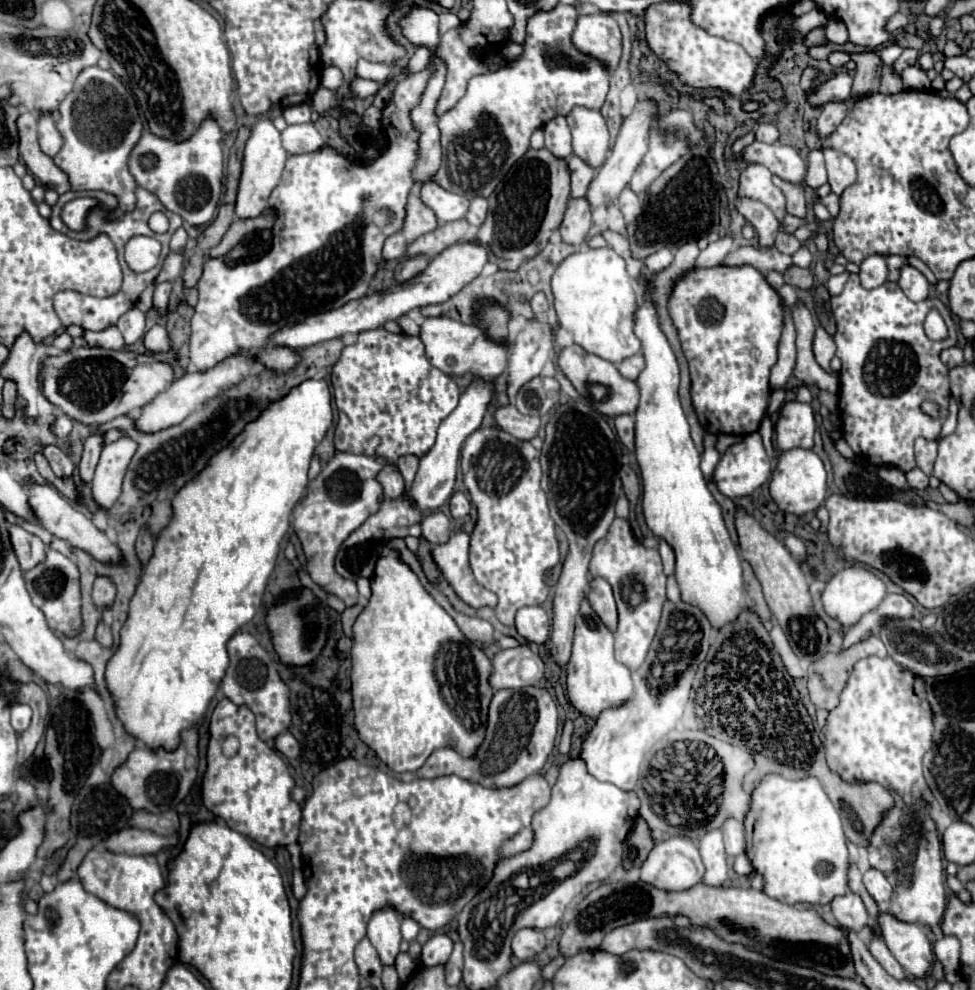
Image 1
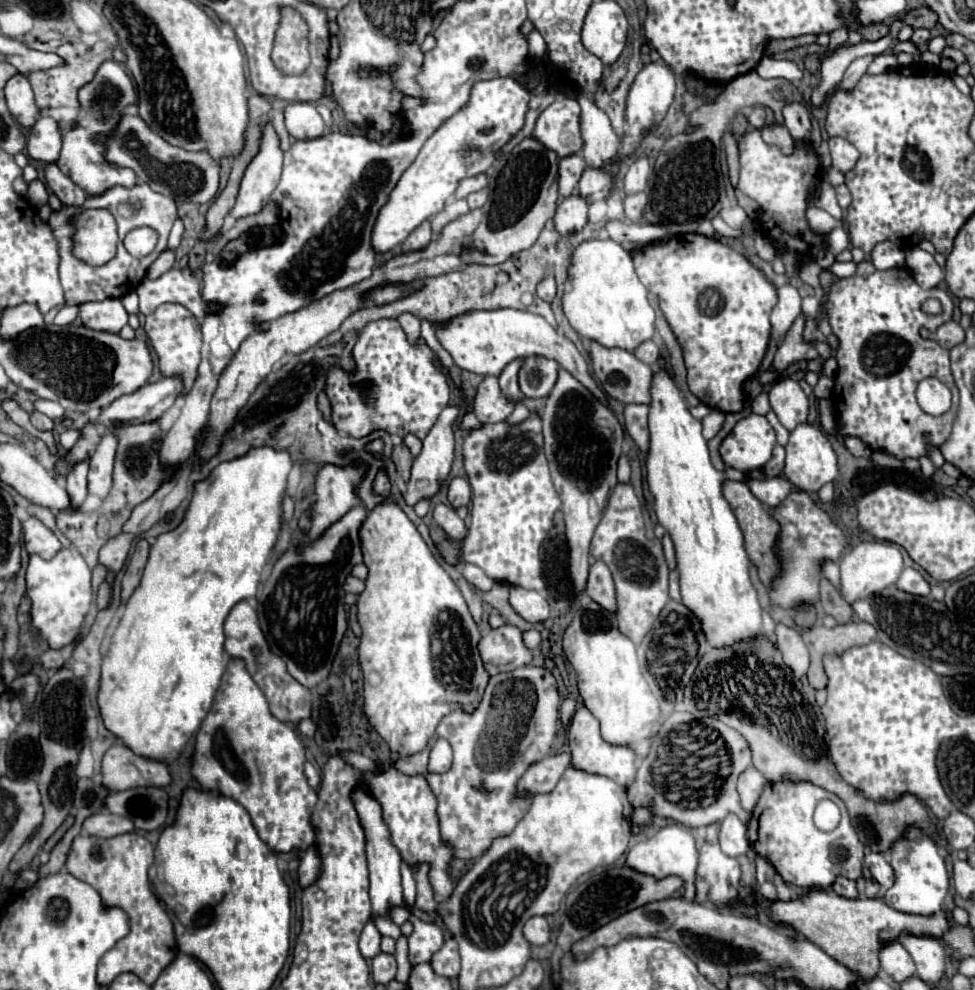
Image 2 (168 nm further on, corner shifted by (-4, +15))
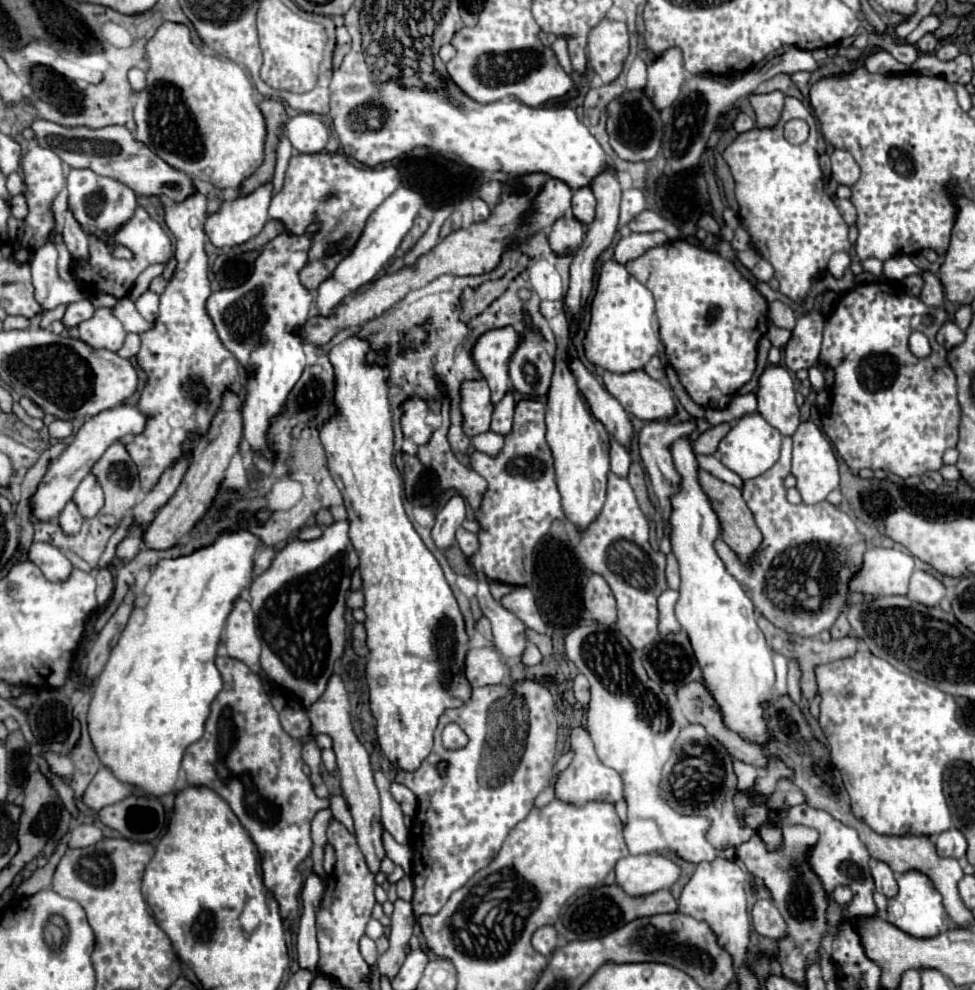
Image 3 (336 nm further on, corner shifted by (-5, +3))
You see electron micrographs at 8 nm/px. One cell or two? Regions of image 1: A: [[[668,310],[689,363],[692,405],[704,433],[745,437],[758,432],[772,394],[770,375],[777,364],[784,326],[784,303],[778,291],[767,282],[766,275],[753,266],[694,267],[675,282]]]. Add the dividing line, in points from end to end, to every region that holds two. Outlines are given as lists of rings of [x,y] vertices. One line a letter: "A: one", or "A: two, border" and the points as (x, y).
A: one

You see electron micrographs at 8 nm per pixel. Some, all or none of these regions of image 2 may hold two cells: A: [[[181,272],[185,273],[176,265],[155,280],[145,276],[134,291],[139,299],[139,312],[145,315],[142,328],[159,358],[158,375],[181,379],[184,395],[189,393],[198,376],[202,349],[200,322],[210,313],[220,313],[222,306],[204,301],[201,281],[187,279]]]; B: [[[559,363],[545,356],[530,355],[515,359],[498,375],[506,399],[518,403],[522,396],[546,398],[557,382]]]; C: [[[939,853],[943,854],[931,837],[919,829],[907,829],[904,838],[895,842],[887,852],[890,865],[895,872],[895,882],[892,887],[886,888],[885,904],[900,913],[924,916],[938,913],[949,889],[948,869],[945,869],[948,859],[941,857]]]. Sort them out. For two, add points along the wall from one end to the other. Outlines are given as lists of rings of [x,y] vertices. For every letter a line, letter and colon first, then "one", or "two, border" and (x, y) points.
A: two, border (145, 316), (152, 313), (162, 303), (178, 302), (200, 321)
B: two, border (523, 358), (517, 371), (518, 389), (522, 395)
C: one

